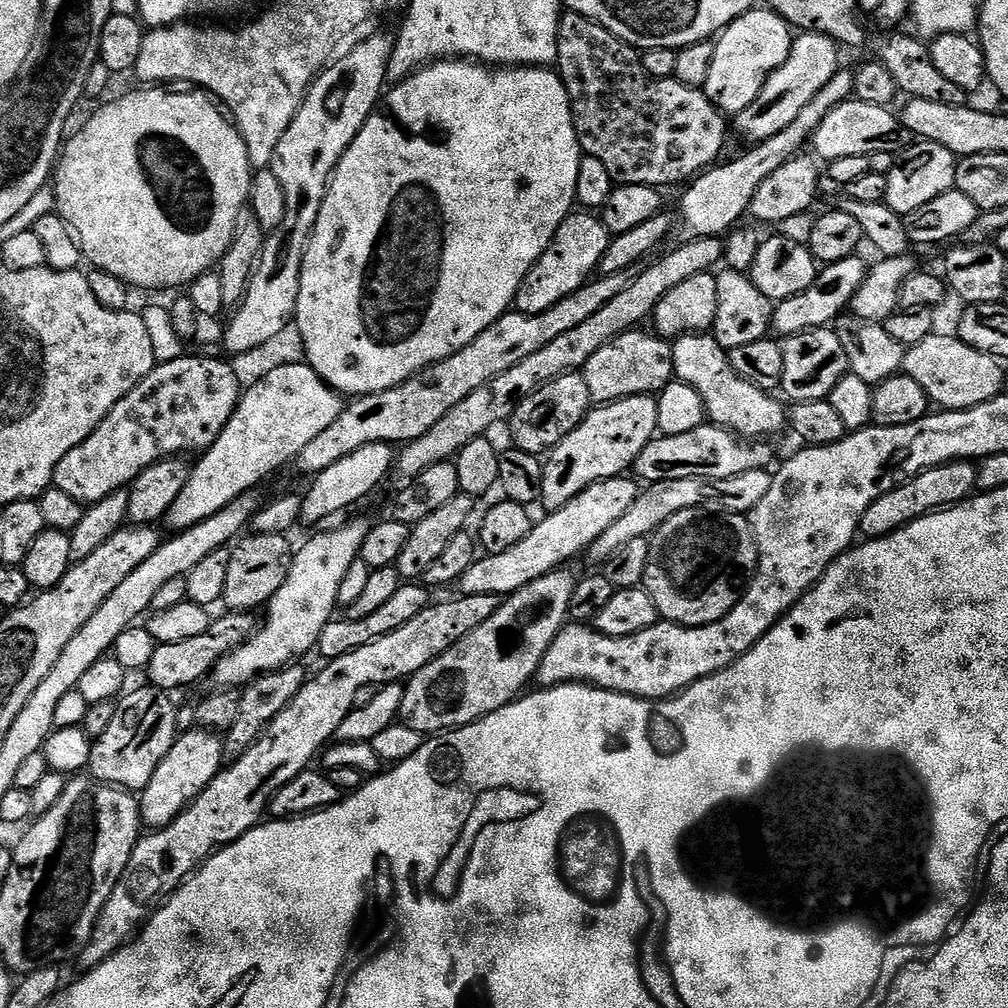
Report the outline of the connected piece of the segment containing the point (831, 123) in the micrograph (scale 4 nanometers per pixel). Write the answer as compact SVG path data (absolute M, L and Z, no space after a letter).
M849 98L822 120L822 126L818 126L818 130L812 135L811 151L824 162L831 162L838 158L851 158L853 154L873 156L887 152L903 153L912 147L914 137L912 132L904 127L901 117L897 113L895 116L892 111L891 107L883 108L874 106L871 102Z

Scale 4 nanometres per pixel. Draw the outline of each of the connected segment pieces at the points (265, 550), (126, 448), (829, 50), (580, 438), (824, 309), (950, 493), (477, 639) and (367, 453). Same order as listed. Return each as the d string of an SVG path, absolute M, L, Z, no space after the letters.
M248 534L232 548L230 571L226 574L226 590L222 601L227 611L255 613L256 608L263 609L274 598L274 594L282 590L282 582L286 582L286 574L290 574L294 555L294 544L288 539L287 535Z
M181 354L176 360L165 360L157 363L152 373L140 380L110 414L106 414L103 422L96 427L94 434L86 438L62 462L58 462L56 473L52 479L54 487L76 499L81 505L87 506L102 502L115 492L123 492L150 466L159 460L180 458L184 452L202 454L222 434L222 430L230 422L236 407L240 405L242 384L236 377L236 372L224 360L203 360L200 356Z
M811 30L801 31L792 41L786 62L782 62L782 66L770 74L756 101L746 106L746 110L735 113L735 131L737 128L746 139L752 140L748 142L769 140L774 138L774 134L782 134L782 130L786 130L786 126L790 126L790 122L794 122L798 113L810 103L810 98L814 98L814 94L818 94L818 90L822 90L822 86L829 84L841 71L839 51L841 49L836 41L829 36Z
M655 395L631 396L616 400L613 404L593 407L585 420L547 453L543 461L539 503L545 504L548 512L553 512L582 494L582 490L603 480L625 475L657 432L658 406Z
M854 255L850 258L842 258L842 262L827 265L817 275L813 287L794 298L779 301L772 309L771 331L777 337L787 338L794 334L802 334L811 328L827 328L841 319L851 305L854 294L858 294L862 282L868 277L869 265L863 264L860 259L859 255Z
M953 460L950 464L940 464L909 480L907 484L900 485L893 492L879 496L873 504L862 514L860 519L861 537L869 540L881 540L891 532L905 528L910 522L928 515L930 512L943 510L953 504L967 500L977 491L975 463L966 460Z
M571 567L556 571L522 586L478 630L470 630L446 654L434 658L404 684L400 720L425 734L451 732L502 710L535 681L546 650L568 620L570 594L578 579Z
M371 444L354 450L354 454L346 454L342 462L334 462L330 470L322 470L322 474L318 474L311 481L312 489L302 496L304 505L300 515L301 521L305 525L320 524L323 520L354 507L359 500L366 499L387 478L388 472L390 476L393 468L394 448L391 444Z

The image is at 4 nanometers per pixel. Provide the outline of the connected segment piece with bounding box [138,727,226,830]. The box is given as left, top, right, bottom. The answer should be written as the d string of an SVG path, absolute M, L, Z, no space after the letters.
M193 727L192 732L181 731L170 746L170 754L158 762L158 770L154 770L154 778L139 793L140 819L143 827L148 830L165 828L178 818L188 805L195 802L198 794L214 782L226 764L226 744L217 733Z

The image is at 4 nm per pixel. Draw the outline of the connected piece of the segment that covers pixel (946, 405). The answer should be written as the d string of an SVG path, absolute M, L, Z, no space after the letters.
M940 335L927 336L922 338L922 342L911 345L905 351L902 369L903 375L914 378L914 382L926 390L933 405L940 404L936 406L950 412L962 412L966 408L992 400L1005 391L1005 365L997 357L982 350L974 350L974 346L966 346L959 335Z

